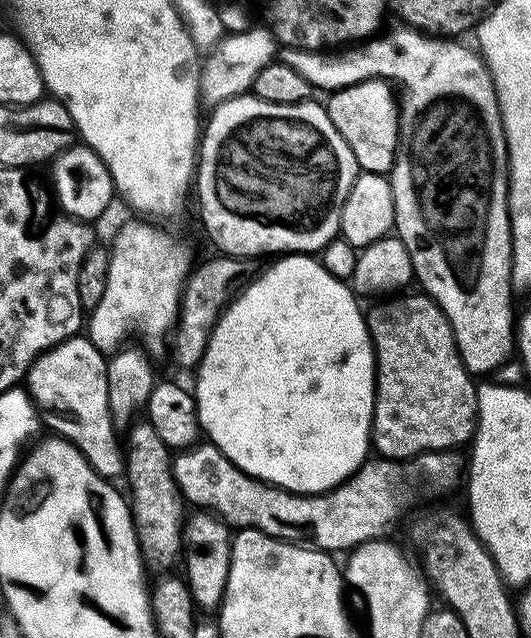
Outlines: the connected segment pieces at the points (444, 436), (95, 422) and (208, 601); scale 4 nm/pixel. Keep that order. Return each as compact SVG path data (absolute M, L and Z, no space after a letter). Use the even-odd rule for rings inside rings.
M419 294L420 296L404 296L401 295L399 298L401 300L396 300L393 302L393 304L380 304L377 306L376 309L373 310L372 313L367 313L366 316L366 323L368 325L368 335L372 341L372 346L376 350L376 409L374 410L374 414L372 415L372 439L370 441L371 447L373 449L376 448L381 457L385 460L398 460L398 461L405 461L411 457L418 456L422 452L447 452L449 450L456 450L459 449L461 446L459 444L467 445L469 441L473 439L476 435L476 389L477 385L475 383L472 384L472 381L474 381L474 376L471 374L471 372L468 372L465 368L463 362L460 360L459 356L459 350L456 348L455 344L455 336L454 336L454 330L452 329L452 323L448 319L448 315L444 312L443 307L441 305L437 304L435 300L432 299L431 296L427 294Z
M87 335L71 336L69 340L64 340L55 348L44 352L28 367L26 392L41 413L49 412L52 415L52 420L56 423L55 431L80 451L86 458L86 462L90 462L90 466L99 476L103 476L105 480L112 482L117 479L115 476L123 477L125 475L126 452L122 447L121 437L120 440L116 437L118 428L112 420L109 395L107 392L101 391L98 397L80 396L80 391L84 388L84 375L95 366L96 358L98 358L98 351Z
M196 510L185 519L182 529L182 564L185 564L183 579L188 585L190 594L197 609L219 609L224 598L226 582L230 574L232 557L233 529L225 524L219 516L208 510Z

